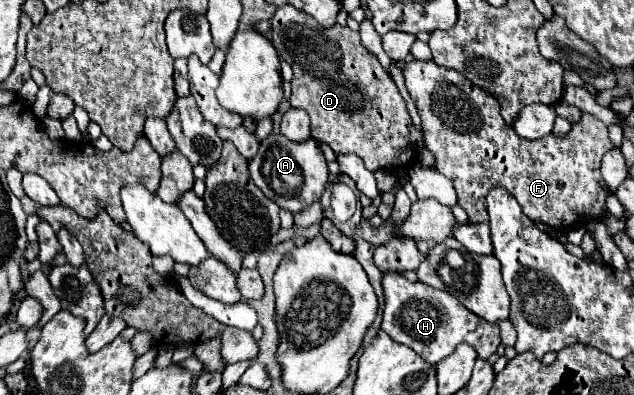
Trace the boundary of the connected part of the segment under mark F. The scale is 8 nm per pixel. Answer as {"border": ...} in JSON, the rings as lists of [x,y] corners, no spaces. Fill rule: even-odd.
{"border":[[[412,60],[404,68],[404,78],[406,88],[412,100],[416,102],[416,108],[422,118],[424,142],[428,150],[436,156],[438,172],[442,172],[454,182],[454,188],[458,192],[458,204],[468,212],[468,220],[472,224],[486,222],[484,202],[492,186],[508,188],[508,192],[516,196],[518,204],[530,220],[542,222],[556,230],[568,230],[574,226],[574,222],[588,224],[590,220],[596,222],[604,218],[606,196],[610,194],[610,190],[602,180],[600,160],[608,150],[614,148],[604,122],[594,118],[592,114],[582,114],[582,118],[572,126],[570,134],[564,138],[548,134],[546,138],[524,140],[502,120],[498,100],[490,92],[468,82],[460,72],[438,66],[434,60]]]}

